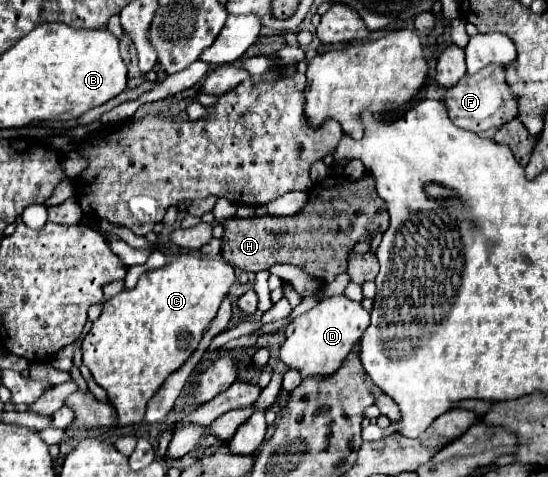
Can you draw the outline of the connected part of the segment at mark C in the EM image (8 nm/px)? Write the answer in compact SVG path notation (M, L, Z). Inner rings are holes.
M175 252L169 262L151 272L143 272L139 282L131 290L115 294L103 304L101 316L93 322L89 334L83 340L83 364L91 370L93 380L109 394L111 404L119 414L119 424L135 424L145 416L145 406L165 378L175 372L199 346L205 326L217 316L223 296L235 282L235 268L225 260L209 262L197 252Z

